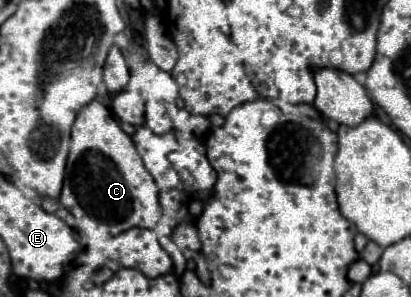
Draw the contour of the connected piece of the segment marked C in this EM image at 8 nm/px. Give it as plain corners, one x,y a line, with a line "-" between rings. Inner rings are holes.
97,99
87,103
73,123
65,185
59,195
61,205
75,217
75,227
87,237
113,237
131,227
155,229
161,219
159,189
153,177
135,151
131,137
121,131
115,115

